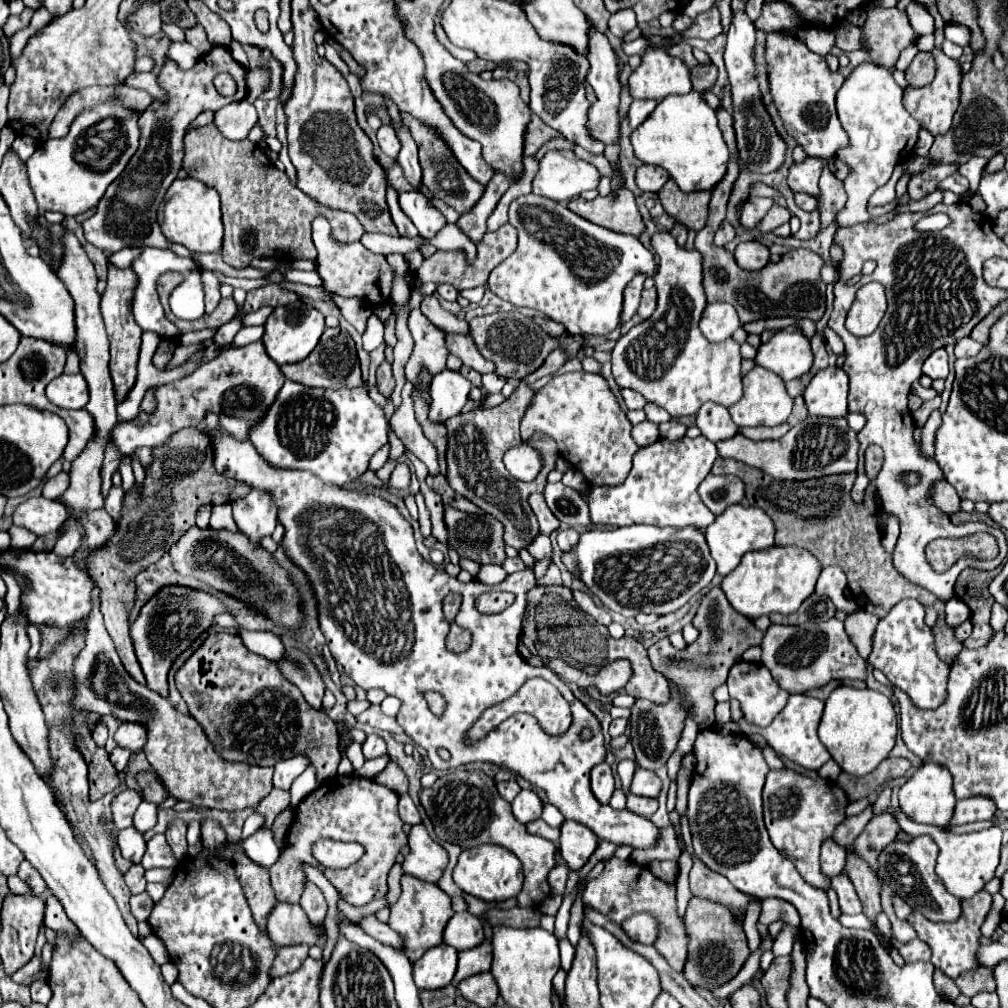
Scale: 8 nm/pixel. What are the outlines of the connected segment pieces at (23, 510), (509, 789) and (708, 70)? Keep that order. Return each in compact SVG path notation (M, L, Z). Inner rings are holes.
M43 496L21 502L13 512L13 524L31 530L37 536L59 530L65 518L65 506L59 500L47 500Z
M497 782L497 790L499 790L499 794L501 794L501 798L505 798L507 802L511 802L517 794L519 794L519 784L517 782Z
M697 64L695 68L691 68L691 82L693 82L693 90L697 92L705 92L707 88L711 88L715 84L715 78L717 78L717 68L713 64L709 66Z

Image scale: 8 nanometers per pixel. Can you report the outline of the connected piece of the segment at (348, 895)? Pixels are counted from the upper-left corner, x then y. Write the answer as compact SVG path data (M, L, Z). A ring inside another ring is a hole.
M353 774L333 776L331 780L325 780L315 792L311 792L311 796L307 796L297 806L295 820L287 834L287 846L281 858L269 868L271 888L275 890L277 902L299 902L303 892L301 888L307 880L301 864L311 864L319 868L325 878L339 890L339 896L351 906L365 906L371 900L383 898L387 894L387 874L395 864L399 850L407 844L407 834L401 826L403 820L397 814L397 794L391 788ZM323 838L339 842L359 842L365 846L365 854L349 868L323 868L311 856L311 844Z

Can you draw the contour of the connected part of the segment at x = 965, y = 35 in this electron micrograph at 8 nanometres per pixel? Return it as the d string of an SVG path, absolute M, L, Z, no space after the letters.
M945 24L945 40L955 42L957 46L969 44L969 30L959 24Z

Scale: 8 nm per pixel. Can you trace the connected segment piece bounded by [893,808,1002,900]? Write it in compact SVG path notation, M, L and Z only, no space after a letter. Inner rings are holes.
M893 808L901 830L912 835L913 837L921 834L931 834L935 844L939 846L939 858L935 872L943 880L945 888L949 894L953 894L959 900L971 898L975 892L983 890L983 886L995 876L995 868L999 864L999 848L1002 847L1002 832L999 826L993 826L989 830L981 832L969 832L969 834L953 834L947 828L935 828L932 825L923 825L911 822L899 808Z

